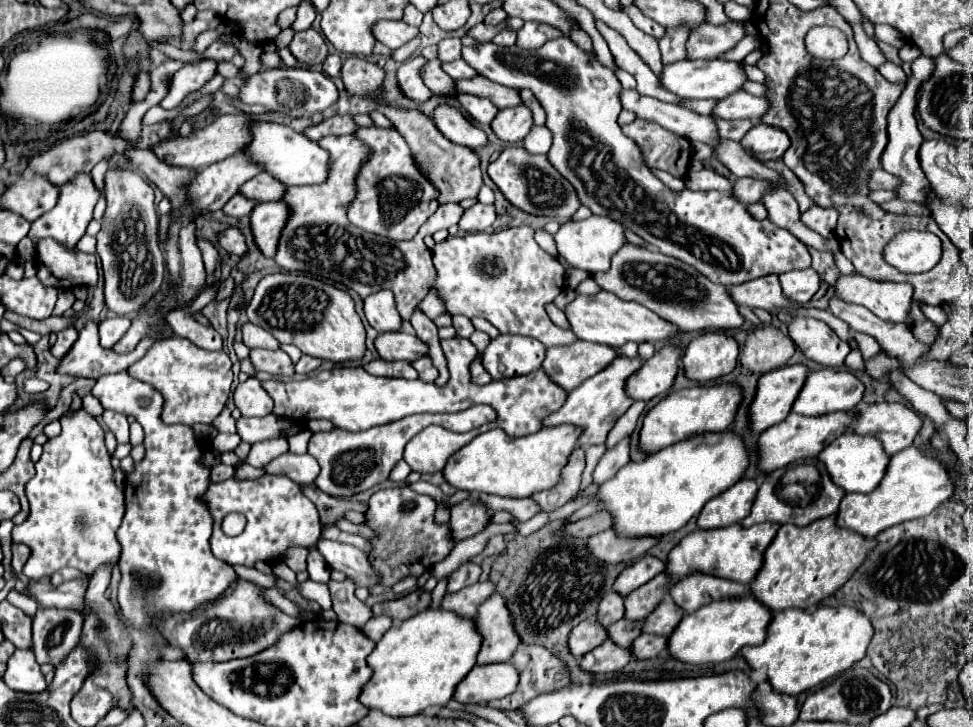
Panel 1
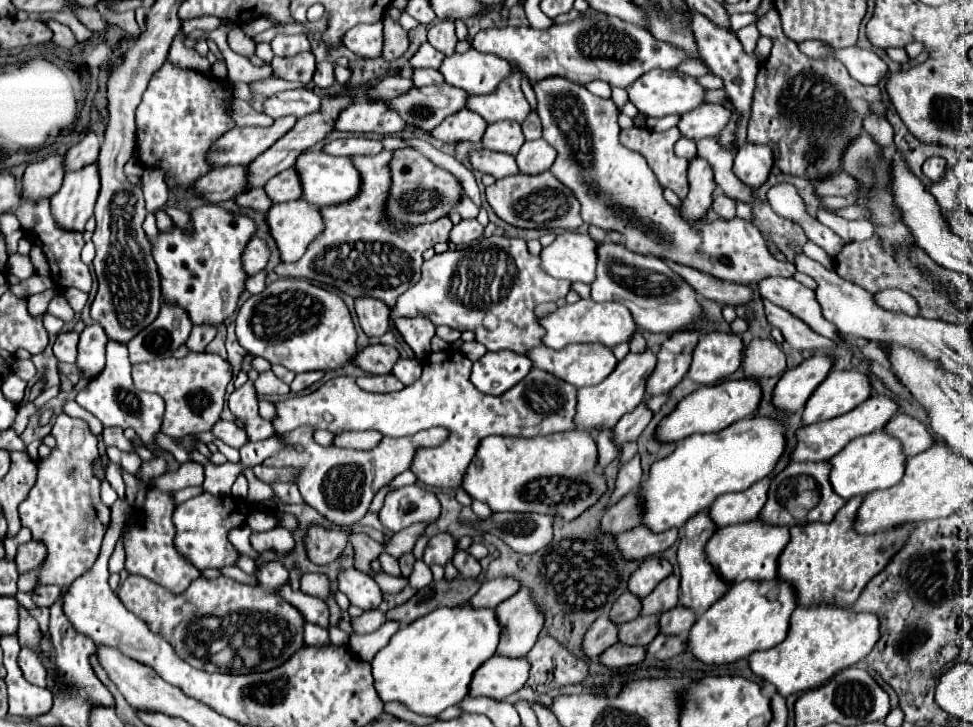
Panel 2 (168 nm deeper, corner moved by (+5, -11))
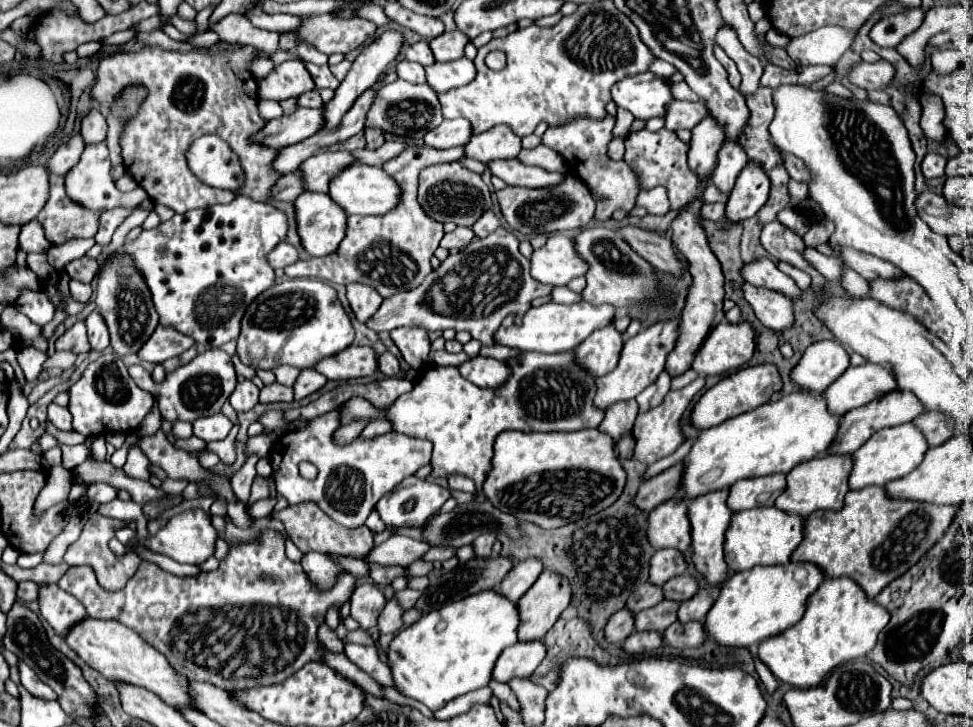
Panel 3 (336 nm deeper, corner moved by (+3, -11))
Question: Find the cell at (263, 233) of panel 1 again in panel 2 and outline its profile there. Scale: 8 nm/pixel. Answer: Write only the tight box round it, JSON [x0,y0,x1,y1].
[267,198,323,262]

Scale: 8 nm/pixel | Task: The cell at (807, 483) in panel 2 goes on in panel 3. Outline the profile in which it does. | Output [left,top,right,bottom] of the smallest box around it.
[775,456,851,518]

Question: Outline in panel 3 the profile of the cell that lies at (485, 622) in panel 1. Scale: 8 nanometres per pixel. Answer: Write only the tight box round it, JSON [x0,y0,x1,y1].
[517,572,569,642]

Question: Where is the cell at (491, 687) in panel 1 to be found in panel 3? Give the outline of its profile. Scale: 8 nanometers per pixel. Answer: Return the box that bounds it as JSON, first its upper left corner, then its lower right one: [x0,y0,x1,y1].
[493,640,545,682]

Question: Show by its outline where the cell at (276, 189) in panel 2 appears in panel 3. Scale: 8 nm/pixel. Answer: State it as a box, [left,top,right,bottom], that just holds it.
[299,152,353,192]

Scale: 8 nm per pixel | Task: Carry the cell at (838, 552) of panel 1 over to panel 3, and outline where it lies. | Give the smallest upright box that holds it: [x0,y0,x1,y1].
[791,486,953,600]

